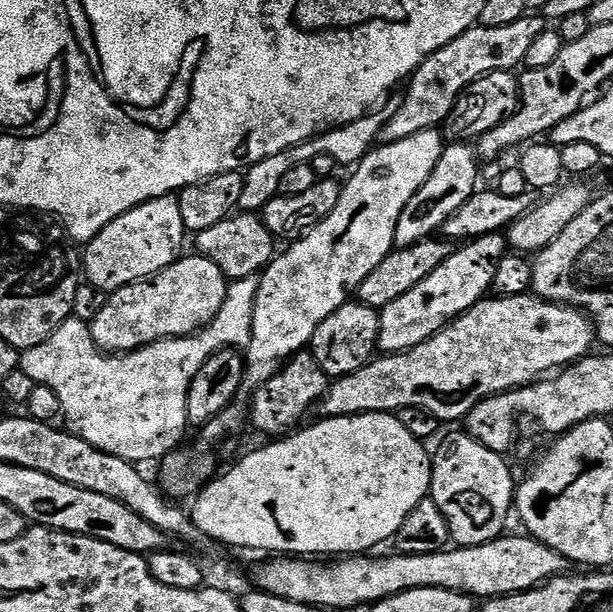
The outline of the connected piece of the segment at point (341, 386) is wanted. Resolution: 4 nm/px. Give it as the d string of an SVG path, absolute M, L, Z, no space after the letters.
M536 295L524 297L493 297L480 301L466 313L450 321L431 339L406 353L386 353L374 356L359 371L336 378L319 402L320 416L355 417L359 413L391 413L415 407L427 411L438 422L460 422L480 401L499 395L508 389L519 389L534 381L560 371L573 361L586 356L595 345L595 326L580 309L556 305Z

